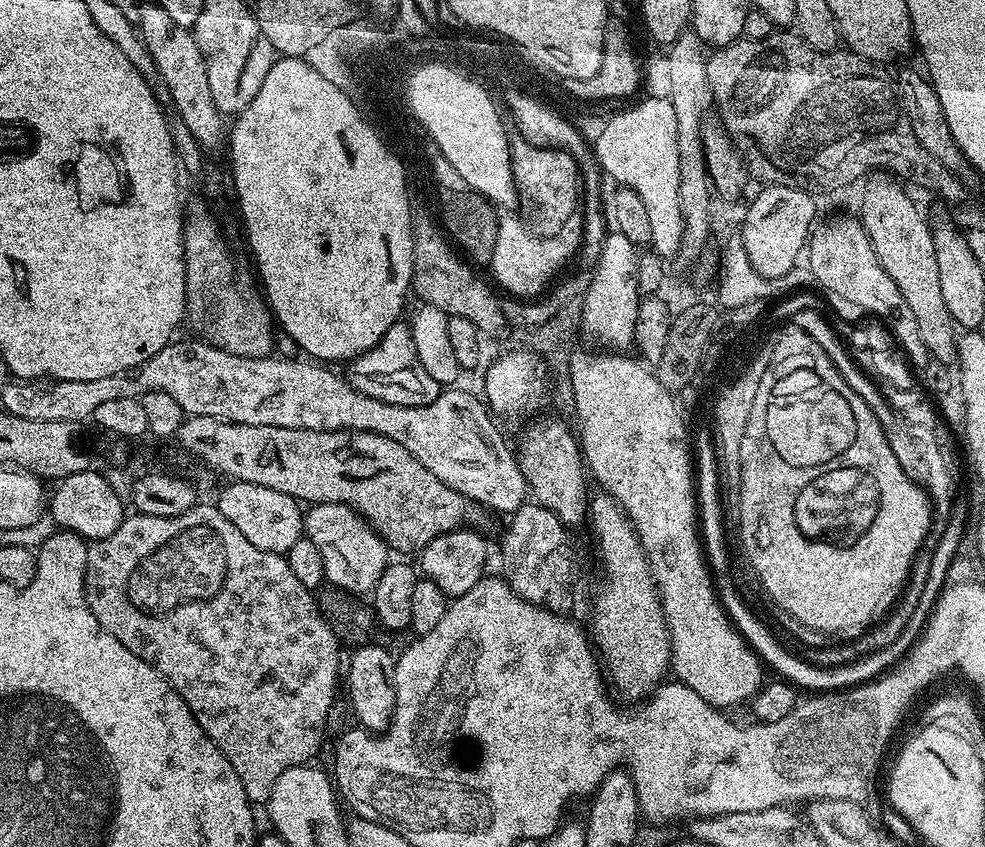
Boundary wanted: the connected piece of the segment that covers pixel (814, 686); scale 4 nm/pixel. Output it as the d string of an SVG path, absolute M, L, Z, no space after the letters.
M696 440L696 458L699 461L697 469L699 475L698 516L702 521L702 544L706 549L706 559L714 577L720 603L723 604L724 611L728 613L728 617L736 625L737 630L752 645L756 655L760 657L761 661L771 671L773 668L777 672L775 674L777 677L783 678L797 689L809 688L807 691L812 694L841 692L844 688L853 688L859 684L866 684L870 680L877 680L885 672L892 671L919 640L921 632L924 631L924 625L927 624L929 616L932 615L936 601L940 599L940 593L946 587L947 571L950 570L951 560L958 553L958 544L962 541L962 536L969 527L967 502L963 498L957 498L952 502L952 513L948 519L948 524L939 529L938 536L940 538L938 544L931 551L932 558L930 560L928 577L922 590L922 598L918 598L918 606L914 610L914 614L910 614L910 622L902 630L902 634L898 634L898 638L894 638L894 642L890 642L890 646L886 646L882 650L874 650L874 654L859 655L856 661L852 661L849 664L838 665L833 668L820 668L816 662L801 660L795 651L793 653L787 652L768 633L767 626L744 605L743 598L745 597L739 588L736 587L729 572L730 552L724 549L724 529L726 529L726 524L721 515L720 490L722 479L718 460L716 464L716 457L718 457L718 451L715 448L714 440Z

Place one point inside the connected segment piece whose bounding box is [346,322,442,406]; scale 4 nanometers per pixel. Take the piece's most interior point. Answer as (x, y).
(390, 371)

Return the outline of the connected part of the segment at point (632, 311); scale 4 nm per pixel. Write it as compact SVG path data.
M609 231L606 242L602 242L602 258L598 258L596 271L588 280L588 291L582 297L582 324L596 336L605 336L611 347L628 350L633 347L634 322L638 322L638 306L641 294L638 290L637 245L626 238L626 234Z

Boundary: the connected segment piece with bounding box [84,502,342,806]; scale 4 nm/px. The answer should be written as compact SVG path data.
M198 502L193 508L186 510L186 514L178 514L170 518L141 516L139 514L125 515L124 520L118 526L118 530L114 530L114 534L110 534L110 538L102 538L101 540L95 541L95 543L89 547L86 578L84 579L84 597L90 606L90 610L94 614L94 618L98 618L100 625L110 634L114 634L114 638L118 638L118 642L122 642L122 646L126 646L126 650L130 650L130 654L138 654L138 658L142 658L142 662L154 666L154 670L158 670L158 674L162 674L162 678L166 678L166 682L170 682L172 689L188 703L188 708L194 714L198 726L202 726L202 730L216 743L218 750L222 750L226 762L230 762L230 766L234 766L234 774L238 774L239 780L242 781L242 790L246 790L249 801L251 801L253 805L267 805L268 799L270 798L270 790L274 790L274 782L278 782L278 777L280 777L281 774L286 774L286 770L290 770L294 766L308 764L309 761L311 761L311 756L319 750L320 743L324 740L324 728L326 732L328 715L330 714L332 705L337 703L338 700L338 696L336 696L336 679L338 679L339 676L341 679L342 676L342 660L340 664L340 649L342 649L342 644L334 629L330 626L326 626L326 622L320 613L320 607L316 604L316 597L313 589L302 586L302 582L298 582L298 577L290 570L287 559L279 552L258 550L258 546L253 546L253 544L226 519L226 514L222 514L215 503L204 504L204 502Z

